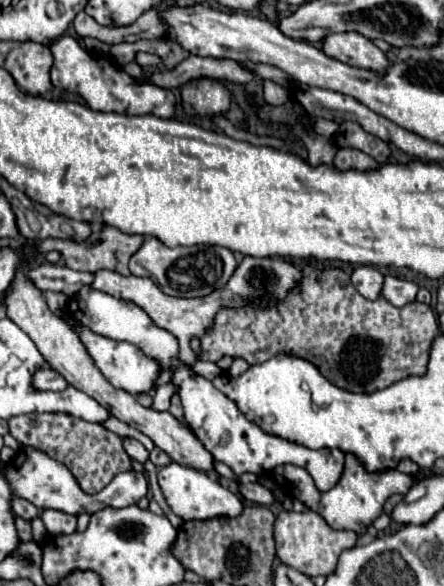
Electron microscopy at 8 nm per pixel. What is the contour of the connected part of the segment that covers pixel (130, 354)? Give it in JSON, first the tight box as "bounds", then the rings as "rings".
{"bounds":[67,317,161,395],"rings":[[[67,317],[67,325],[79,335],[81,343],[85,345],[87,353],[91,355],[95,367],[105,375],[105,379],[117,387],[117,389],[123,389],[131,395],[139,395],[139,393],[147,393],[151,387],[153,387],[153,381],[159,377],[161,373],[161,367],[157,365],[155,359],[149,359],[139,347],[131,345],[131,343],[125,343],[125,341],[113,341],[113,339],[105,339],[93,331],[89,331],[89,327],[77,323],[73,317]]]}

